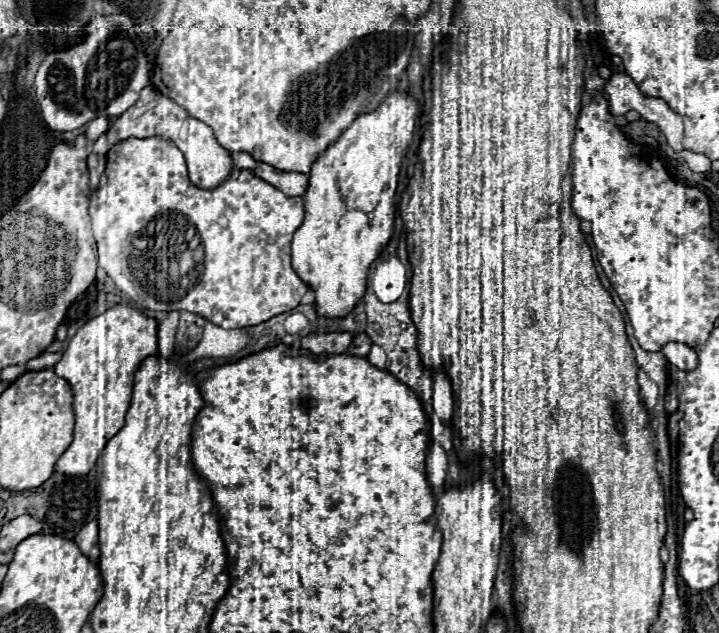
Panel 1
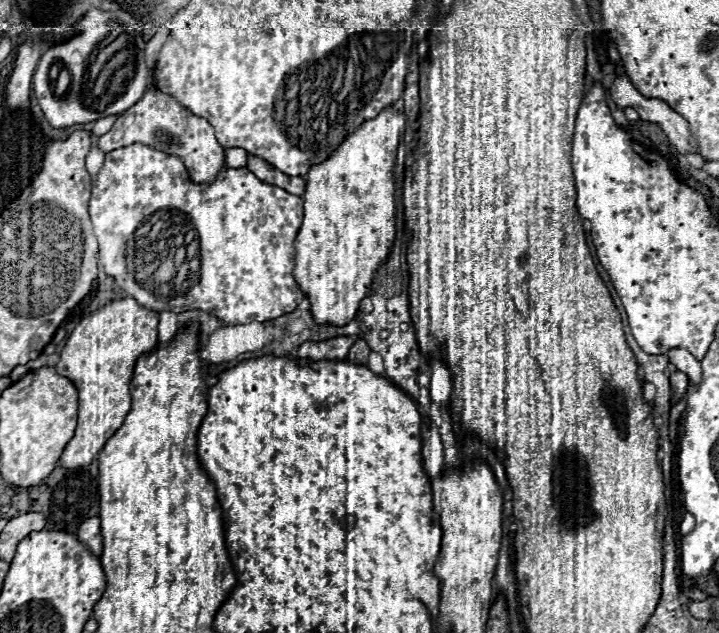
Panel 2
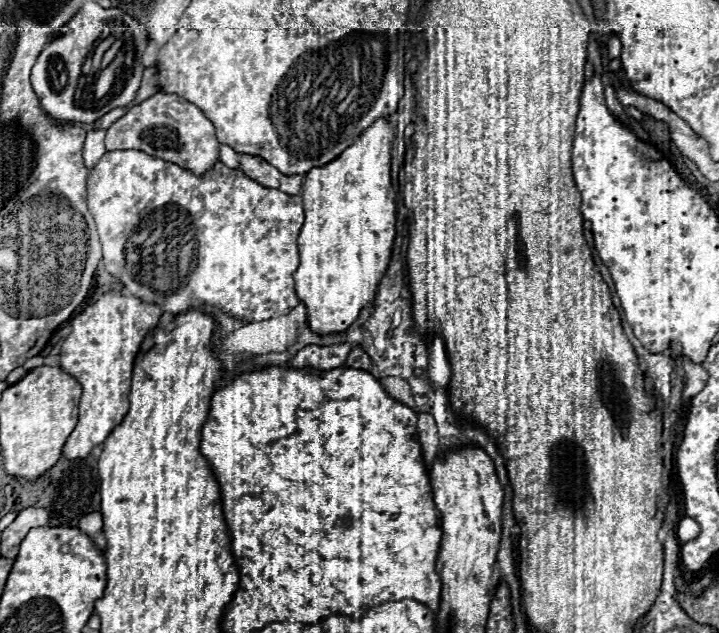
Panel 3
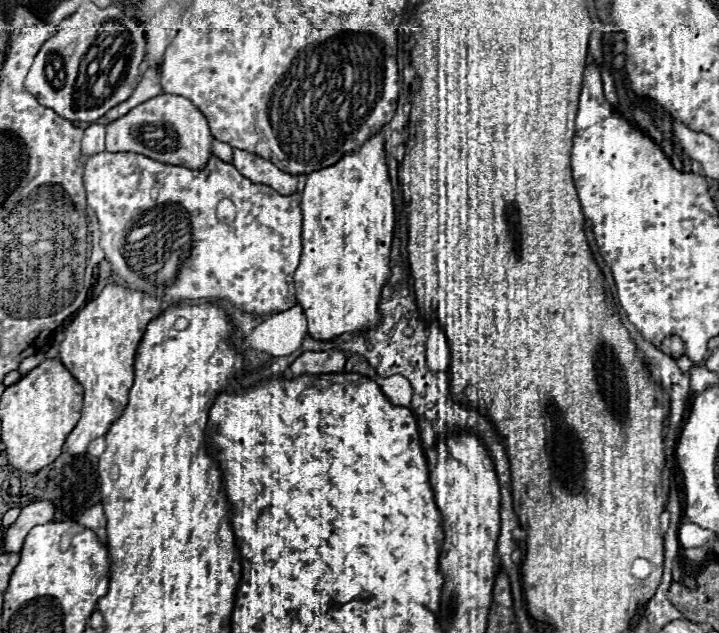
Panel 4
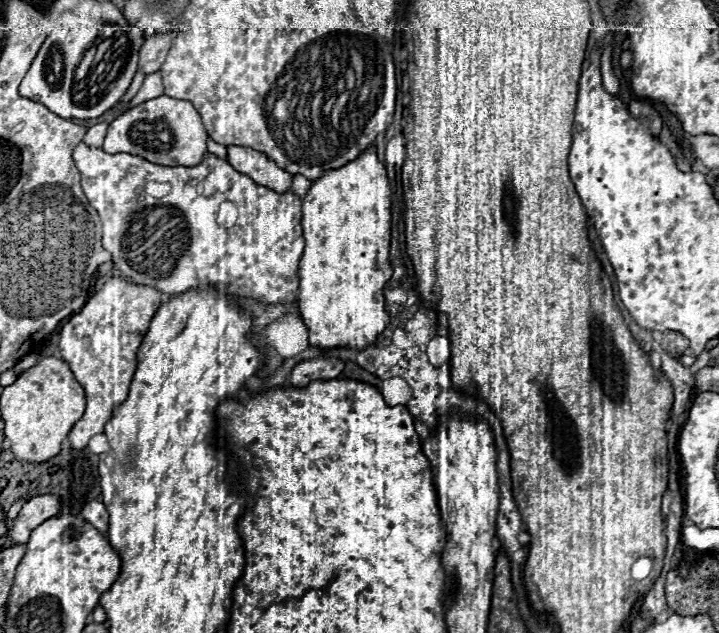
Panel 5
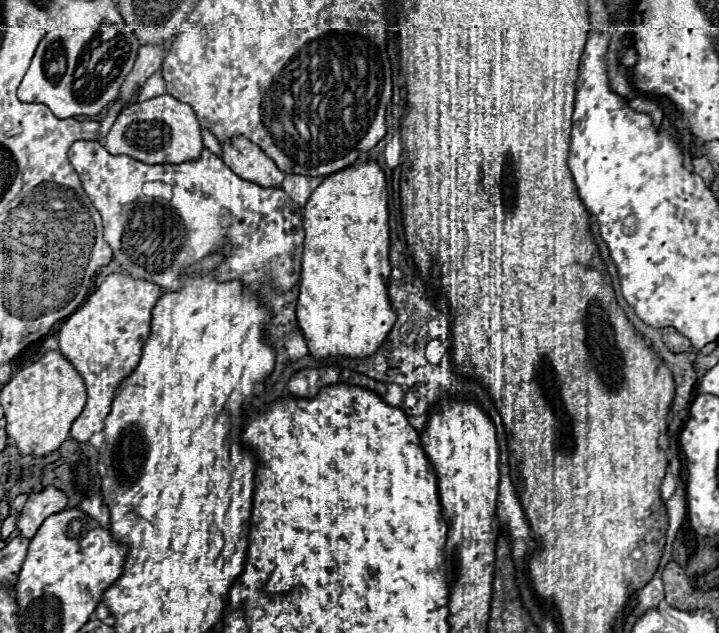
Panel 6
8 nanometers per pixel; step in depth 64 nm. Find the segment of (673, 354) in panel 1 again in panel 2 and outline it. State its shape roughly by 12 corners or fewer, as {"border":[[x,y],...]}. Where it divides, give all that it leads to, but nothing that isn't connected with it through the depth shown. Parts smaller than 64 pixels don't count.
{"border":[[672,348],[668,358],[688,374],[690,384],[702,380],[700,362],[684,348]]}

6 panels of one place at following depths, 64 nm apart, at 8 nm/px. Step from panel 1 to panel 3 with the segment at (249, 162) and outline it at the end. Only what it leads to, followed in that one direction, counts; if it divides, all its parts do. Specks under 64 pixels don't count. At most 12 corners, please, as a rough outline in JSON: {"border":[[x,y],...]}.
{"border":[[220,144],[220,160],[230,168],[238,166],[238,154]]}

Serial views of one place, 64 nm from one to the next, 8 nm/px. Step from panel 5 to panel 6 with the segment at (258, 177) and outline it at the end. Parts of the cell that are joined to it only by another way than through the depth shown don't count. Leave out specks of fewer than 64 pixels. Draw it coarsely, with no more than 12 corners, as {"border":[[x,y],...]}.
{"border":[[244,136],[220,142],[220,158],[240,178],[280,188],[286,176]]}

